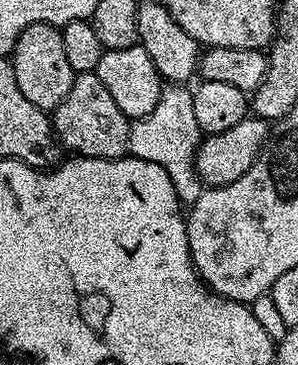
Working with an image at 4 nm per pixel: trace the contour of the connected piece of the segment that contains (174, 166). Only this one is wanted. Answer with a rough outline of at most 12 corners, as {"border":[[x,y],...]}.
{"border":[[168,83],[128,130],[128,153],[158,163],[197,201],[202,134],[192,89]]}

